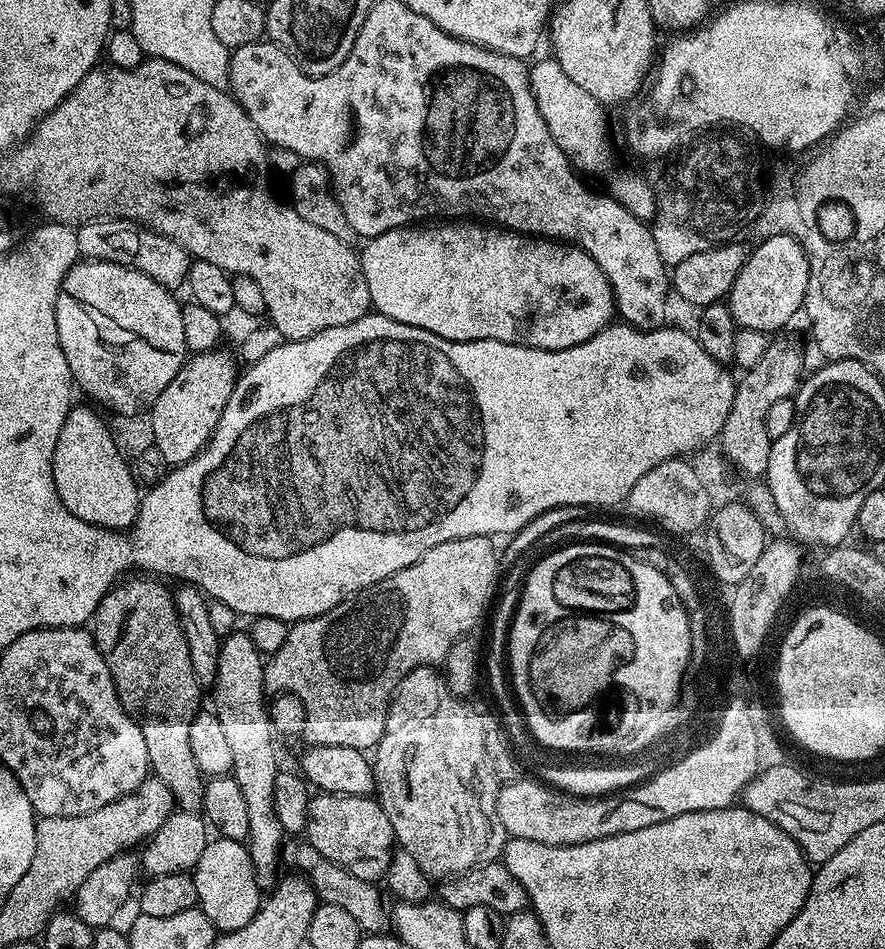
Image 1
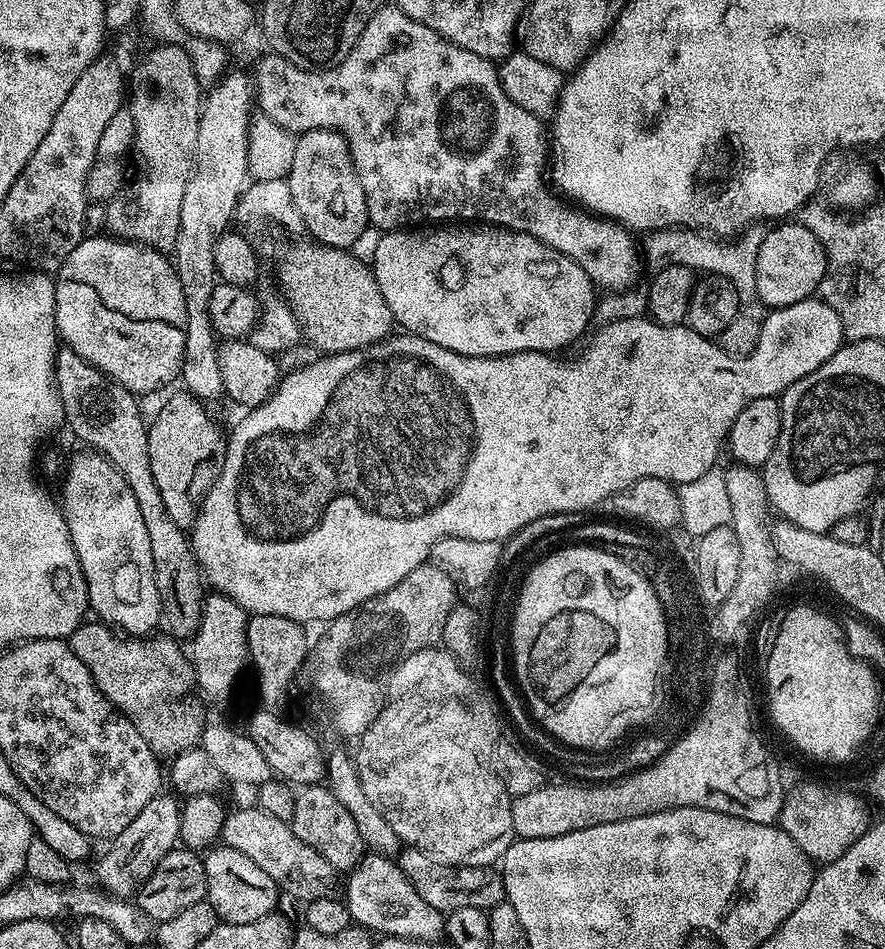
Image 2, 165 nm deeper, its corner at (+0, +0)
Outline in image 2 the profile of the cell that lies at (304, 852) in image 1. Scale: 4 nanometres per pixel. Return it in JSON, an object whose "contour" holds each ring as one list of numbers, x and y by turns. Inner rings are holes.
{"contour":[[259,806,240,808,237,812,229,811,224,818,220,831,223,847,238,850,238,854,246,854,250,862,255,862,263,872,274,878,277,889,281,893,289,892,299,902,317,900,333,895,337,890,338,873,314,846,306,846,298,834,294,834,291,823,282,818,274,818,274,814,266,814]]}

